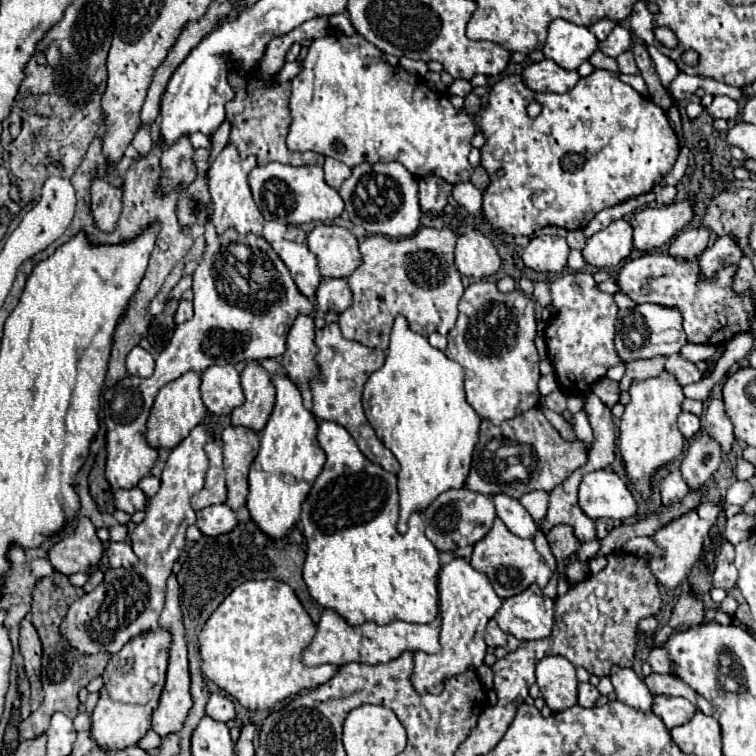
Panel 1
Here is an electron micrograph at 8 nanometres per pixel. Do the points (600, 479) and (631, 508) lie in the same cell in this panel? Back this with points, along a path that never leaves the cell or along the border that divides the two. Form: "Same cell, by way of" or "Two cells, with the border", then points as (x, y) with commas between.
Same cell, by way of (625, 507)

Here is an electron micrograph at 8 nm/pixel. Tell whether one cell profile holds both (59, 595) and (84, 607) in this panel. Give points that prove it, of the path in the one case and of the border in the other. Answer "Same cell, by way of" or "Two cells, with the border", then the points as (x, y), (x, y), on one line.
Two cells, with the border (84, 593), (69, 608), (65, 621), (62, 623), (61, 632), (69, 641), (69, 644), (83, 654), (96, 654), (100, 651), (107, 651), (112, 655)

